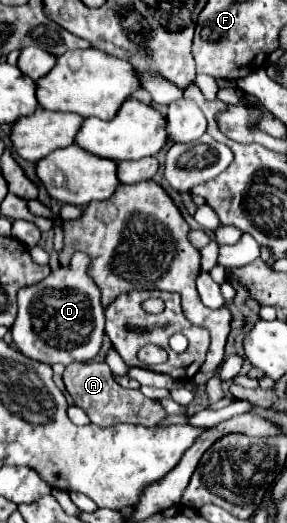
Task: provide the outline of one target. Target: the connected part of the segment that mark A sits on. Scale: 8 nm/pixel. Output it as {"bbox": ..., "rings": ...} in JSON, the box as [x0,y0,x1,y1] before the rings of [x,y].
{"bbox":[64,362,166,426],"rings":[[[90,362],[90,364],[70,364],[66,366],[64,372],[64,384],[74,398],[76,406],[84,408],[88,418],[98,424],[98,426],[114,426],[120,422],[128,424],[144,424],[144,426],[154,426],[164,422],[166,412],[164,408],[156,402],[146,398],[140,390],[128,390],[122,388],[116,380],[112,370],[108,368],[106,362]]]}

